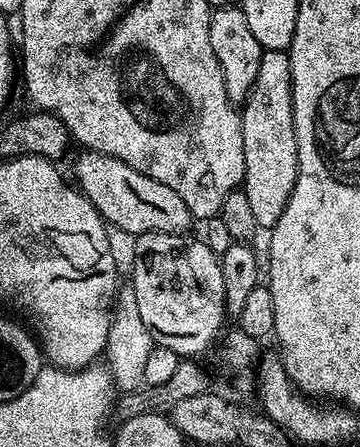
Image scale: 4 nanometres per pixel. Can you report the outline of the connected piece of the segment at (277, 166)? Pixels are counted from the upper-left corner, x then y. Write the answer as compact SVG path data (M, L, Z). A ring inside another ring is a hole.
M262 50L259 61L259 73L255 77L253 90L240 108L241 128L243 129L243 153L245 154L245 182L243 189L247 193L251 210L258 228L271 229L283 217L287 201L297 180L297 138L295 137L295 117L293 116L293 78L288 51Z

